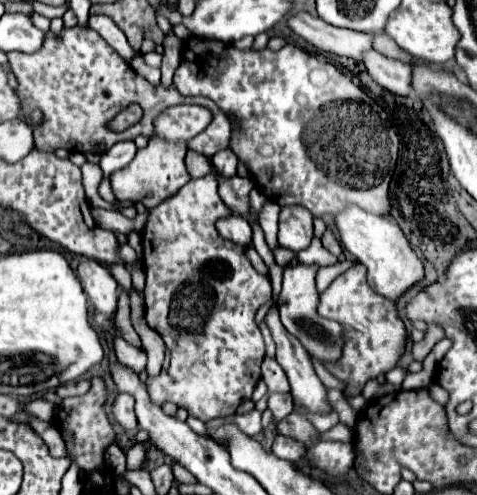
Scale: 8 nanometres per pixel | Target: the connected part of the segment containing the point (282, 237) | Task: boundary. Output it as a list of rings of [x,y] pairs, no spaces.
[[[285,206],[279,214],[279,244],[299,252],[313,238],[313,214],[305,206]]]

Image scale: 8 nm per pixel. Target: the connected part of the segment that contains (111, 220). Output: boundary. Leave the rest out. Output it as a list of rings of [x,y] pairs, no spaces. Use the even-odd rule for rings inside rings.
[[[92,208],[92,216],[97,226],[109,230],[111,232],[119,232],[128,234],[131,230],[141,232],[141,228],[147,222],[147,212],[145,214],[137,214],[137,218],[128,219],[120,215],[120,212],[106,210],[103,208]]]

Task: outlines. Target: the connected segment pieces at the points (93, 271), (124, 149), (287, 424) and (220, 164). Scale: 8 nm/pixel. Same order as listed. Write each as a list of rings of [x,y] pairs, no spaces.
[[[85,260],[79,264],[79,280],[93,302],[95,310],[105,314],[111,326],[115,328],[115,310],[117,310],[117,288],[119,284],[111,276],[111,272],[97,260]]]
[[[117,142],[111,150],[107,150],[105,154],[101,154],[101,170],[105,178],[109,178],[115,170],[121,170],[123,166],[127,166],[133,156],[137,152],[137,146],[135,142]]]
[[[291,412],[281,422],[275,422],[275,426],[277,426],[279,434],[289,434],[289,436],[305,442],[307,448],[311,448],[315,444],[315,428],[313,428],[313,424],[307,418],[303,418],[301,414],[297,414],[297,412]]]
[[[225,148],[225,150],[217,152],[217,154],[213,154],[211,160],[213,160],[213,164],[215,164],[215,168],[217,168],[217,172],[221,176],[229,176],[231,178],[231,176],[237,174],[239,160],[237,160],[237,156],[235,156],[235,152],[231,148]]]

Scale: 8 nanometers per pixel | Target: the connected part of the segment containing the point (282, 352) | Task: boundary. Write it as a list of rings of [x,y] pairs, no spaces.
[[[271,306],[271,308],[267,310],[265,322],[267,322],[267,328],[269,328],[271,336],[273,336],[273,342],[277,344],[277,362],[279,362],[279,366],[285,370],[285,374],[287,374],[287,378],[289,378],[293,400],[295,400],[297,404],[305,406],[309,412],[319,412],[319,414],[329,414],[329,412],[333,412],[331,406],[329,406],[329,402],[327,402],[327,390],[325,390],[325,386],[323,386],[323,382],[317,378],[317,374],[315,374],[315,370],[313,370],[313,364],[311,364],[311,360],[309,360],[309,354],[305,352],[305,348],[301,346],[301,342],[299,342],[293,334],[289,334],[289,332],[285,330],[285,326],[281,324],[277,306]]]

